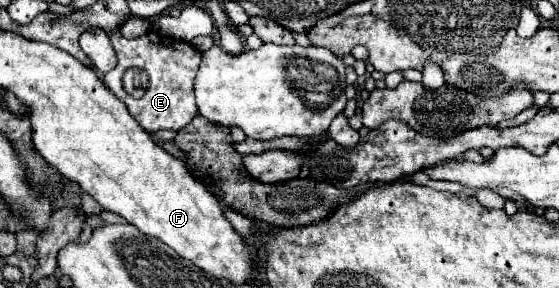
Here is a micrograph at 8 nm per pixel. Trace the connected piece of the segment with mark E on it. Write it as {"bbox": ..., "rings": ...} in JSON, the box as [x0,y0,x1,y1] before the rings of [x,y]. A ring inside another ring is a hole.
{"bbox":[104,30,200,132],"rings":[[[116,30],[110,34],[110,40],[118,56],[118,66],[104,76],[104,84],[126,104],[128,112],[132,112],[146,132],[184,128],[198,114],[194,76],[200,66],[200,50],[158,32],[128,40]]]}

